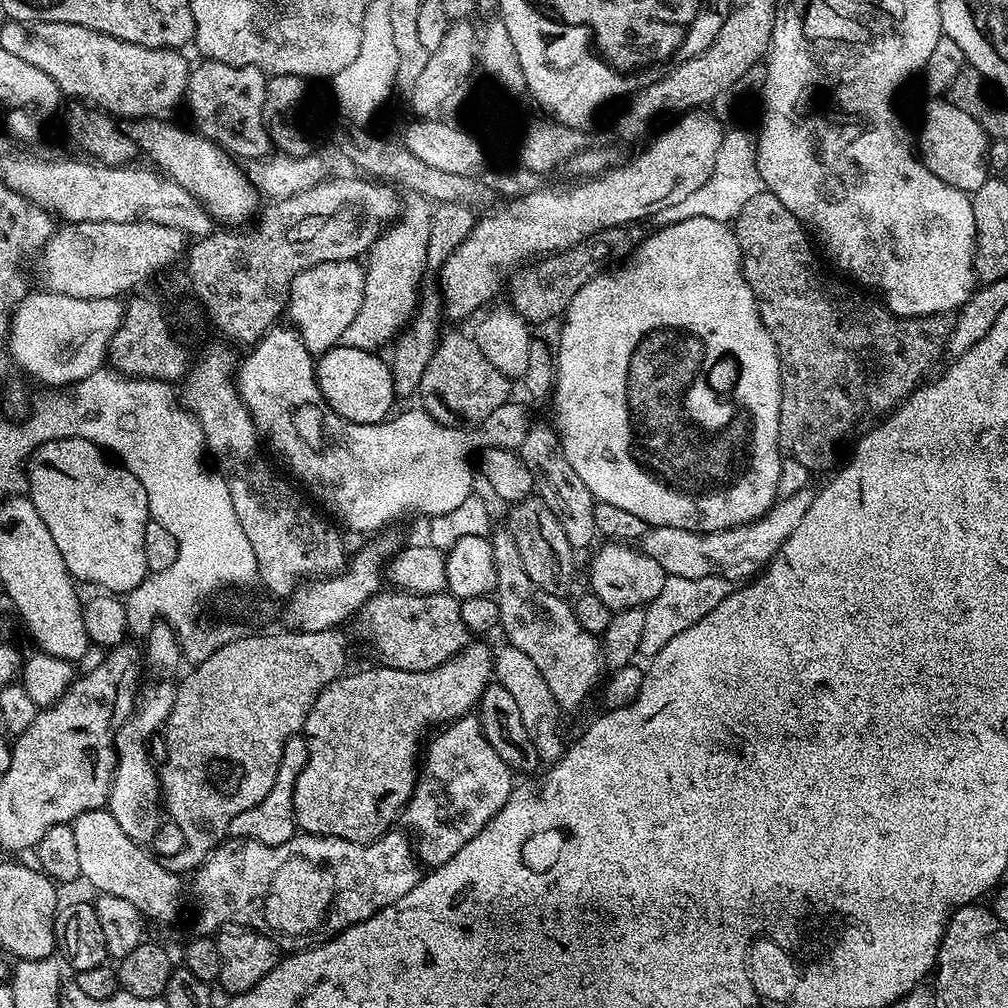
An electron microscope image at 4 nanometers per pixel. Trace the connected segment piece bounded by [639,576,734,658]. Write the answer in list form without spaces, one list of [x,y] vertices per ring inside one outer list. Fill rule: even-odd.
[[[669,576],[666,586],[662,586],[661,592],[658,593],[658,598],[654,598],[646,606],[646,627],[642,630],[639,655],[645,658],[656,656],[658,650],[662,650],[666,642],[670,642],[670,638],[678,638],[682,630],[690,630],[690,626],[702,622],[702,618],[706,618],[706,614],[710,614],[710,610],[714,610],[714,606],[718,606],[718,602],[726,599],[733,590],[733,581],[721,576],[706,578]]]

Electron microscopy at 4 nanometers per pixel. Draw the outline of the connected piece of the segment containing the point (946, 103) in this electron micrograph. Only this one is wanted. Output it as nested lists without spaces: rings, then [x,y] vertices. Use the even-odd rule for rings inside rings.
[[[932,98],[924,108],[924,121],[918,132],[918,155],[924,165],[942,182],[969,194],[990,178],[988,167],[989,133],[966,110],[958,110],[947,98]]]

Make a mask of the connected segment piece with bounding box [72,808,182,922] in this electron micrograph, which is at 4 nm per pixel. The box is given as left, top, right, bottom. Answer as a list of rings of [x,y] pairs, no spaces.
[[[106,808],[96,809],[92,812],[84,812],[73,821],[74,839],[77,843],[78,864],[81,877],[92,884],[116,884],[114,894],[131,902],[140,914],[149,921],[172,922],[180,914],[182,906],[182,884],[179,873],[165,868],[157,858],[132,858],[134,845],[131,838],[123,833],[122,826],[115,821],[112,812]]]

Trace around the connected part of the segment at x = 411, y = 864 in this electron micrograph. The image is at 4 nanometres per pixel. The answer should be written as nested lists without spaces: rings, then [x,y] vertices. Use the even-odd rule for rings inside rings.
[[[396,831],[385,832],[372,843],[372,852],[364,852],[364,844],[358,848],[348,848],[348,844],[332,844],[331,834],[320,837],[320,844],[316,844],[316,856],[324,856],[324,860],[336,868],[336,888],[340,888],[340,896],[336,896],[336,912],[332,912],[332,928],[340,929],[340,920],[354,920],[359,924],[398,902],[398,898],[410,894],[410,890],[420,883],[422,865],[414,851],[413,841],[403,831]],[[344,852],[348,852],[348,860],[340,860]]]

